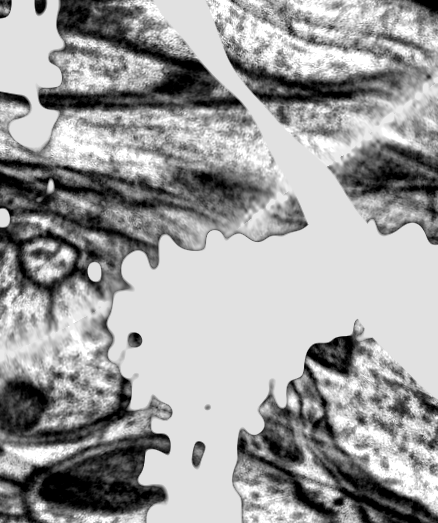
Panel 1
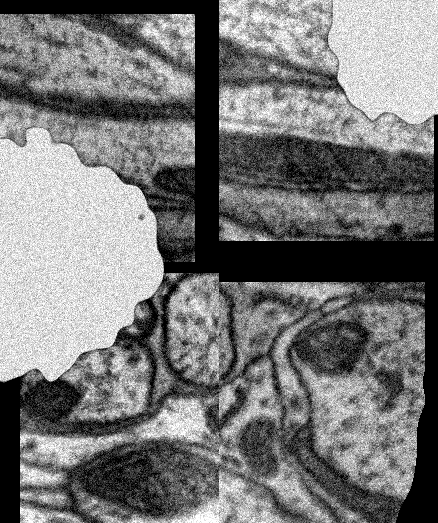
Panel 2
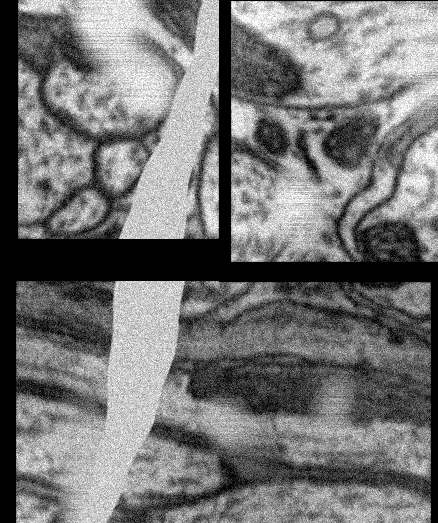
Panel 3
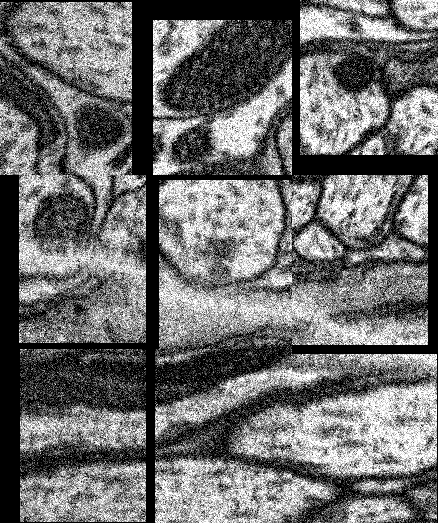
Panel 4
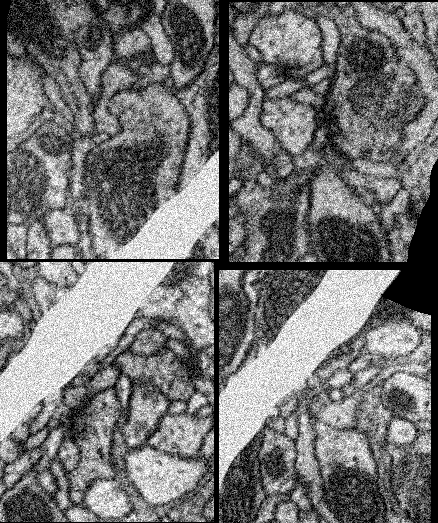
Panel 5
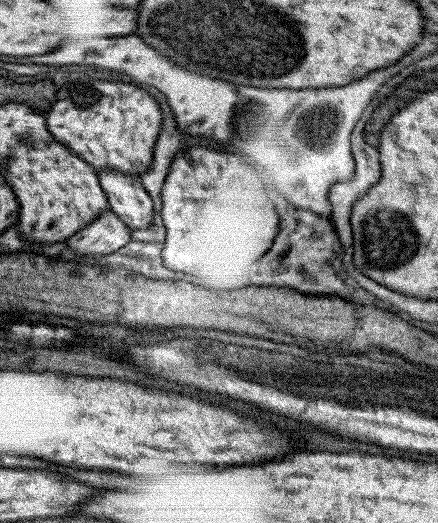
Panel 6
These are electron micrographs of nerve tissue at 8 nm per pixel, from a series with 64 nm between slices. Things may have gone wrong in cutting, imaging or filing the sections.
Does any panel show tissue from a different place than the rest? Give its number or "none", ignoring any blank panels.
5

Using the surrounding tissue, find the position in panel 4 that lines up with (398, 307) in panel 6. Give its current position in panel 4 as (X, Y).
(66, 290)

